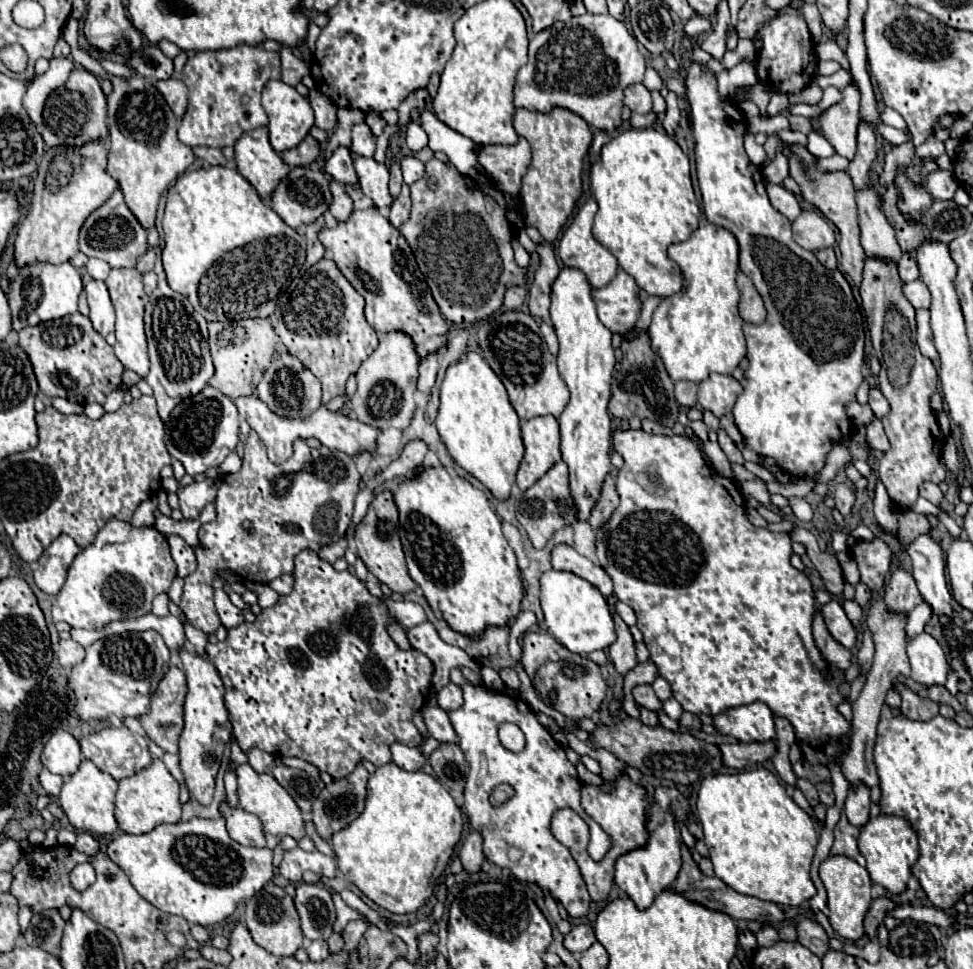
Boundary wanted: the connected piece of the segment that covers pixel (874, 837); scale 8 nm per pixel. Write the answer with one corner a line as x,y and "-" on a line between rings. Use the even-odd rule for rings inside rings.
886,814
870,818
868,824
860,830
858,848
860,848
860,854
866,858
866,870
870,872
870,878
874,884
884,886
892,894
902,894
906,890
910,870
920,854
916,832
908,824
908,820
898,816
886,816

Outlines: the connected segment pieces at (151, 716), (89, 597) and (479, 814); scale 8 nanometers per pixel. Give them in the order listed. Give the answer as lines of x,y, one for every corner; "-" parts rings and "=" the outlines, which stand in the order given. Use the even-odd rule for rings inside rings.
170,666
150,698
150,712
140,718
148,738
170,754
178,754
178,738
184,728
184,696
186,676
178,666
=
112,518
98,532
96,542
70,564
68,578
52,604
52,618
88,630
102,630
116,620
136,620
152,610
152,600
168,592
174,578
176,564
166,538
156,528
134,528
=
464,682
460,688
464,692
464,704
458,710
448,712
448,716
460,738
464,758
470,764
470,774
464,788
464,808
472,828
496,828
500,822
510,822
510,844
522,850
522,858
514,862
514,874
522,882
542,882
542,886
556,896
556,900
568,910
572,918
582,918
588,912
590,896
572,854
550,834
552,816
556,810
572,808
580,818
586,820
590,828
588,854
595,861
601,860
614,842
610,840
610,834
606,834
580,806
580,780
576,768
568,762
562,746
538,724
532,708
522,698
512,698
486,686
474,686
470,682
-
504,722
512,722
524,732
524,750
510,752
500,744
498,728
-
498,784
510,784
514,788
514,796
510,798
510,814
506,812
504,818
500,816
500,810
494,810
486,802
490,790

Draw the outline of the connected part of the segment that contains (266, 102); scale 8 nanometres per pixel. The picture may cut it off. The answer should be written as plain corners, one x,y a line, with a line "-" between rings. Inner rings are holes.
268,80
266,82
266,88
262,90
262,106
270,118
270,122
268,122
270,144
276,152
284,152
284,150
298,146
314,124
314,110
308,104
308,100
302,98
294,86
284,84
282,80

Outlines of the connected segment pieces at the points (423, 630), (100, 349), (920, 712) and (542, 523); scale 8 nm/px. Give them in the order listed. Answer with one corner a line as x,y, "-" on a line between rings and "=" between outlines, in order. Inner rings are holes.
428,620
422,622
420,626
408,628
406,636
408,636
410,644
416,650
420,650
422,654
426,654
436,664
436,676
438,678
432,678
434,690
440,690
440,688
444,688
450,682
448,674
450,674
452,668
466,666
466,668
472,668
472,670
480,670
478,662
472,660
462,648
450,646
444,640
440,640
436,628
=
74,312
60,320
24,328
20,332
20,348
28,354
40,392
46,398
66,398
76,404
98,402
104,404
106,396
122,386
124,366
114,356
114,348
94,332
90,318
=
896,682
894,688
900,692
902,696
902,714
910,720
932,720
938,714
938,704
930,698
922,698
918,696
914,690
910,690
906,684
=
556,462
532,488
522,494
518,502
518,522
526,528
528,538
536,550
542,550
556,530
576,522
576,508
570,498
568,468
564,462

